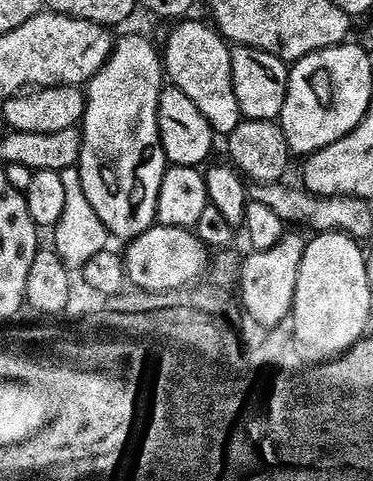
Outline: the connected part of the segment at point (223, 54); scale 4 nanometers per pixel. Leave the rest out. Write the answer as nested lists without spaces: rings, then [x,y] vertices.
[[[190,20],[175,24],[178,26],[171,31],[166,41],[164,73],[173,88],[184,91],[184,95],[196,103],[200,115],[208,119],[215,134],[228,135],[236,131],[236,127],[244,120],[240,103],[236,103],[236,91],[232,87],[231,46],[217,28]]]

